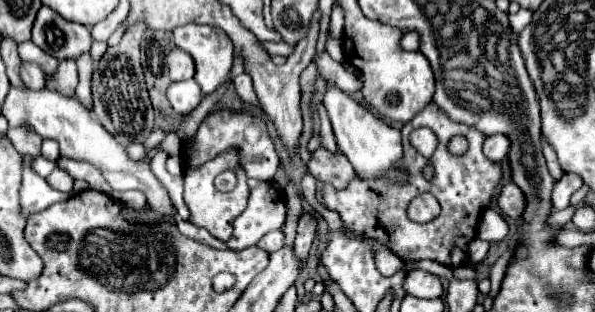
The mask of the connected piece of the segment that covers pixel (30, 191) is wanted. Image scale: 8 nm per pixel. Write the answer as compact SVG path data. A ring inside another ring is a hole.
M24 155L24 173L22 173L22 189L20 189L20 203L22 203L22 213L38 213L44 211L46 207L70 199L70 193L60 193L54 191L40 175L36 175L30 169L32 157Z

